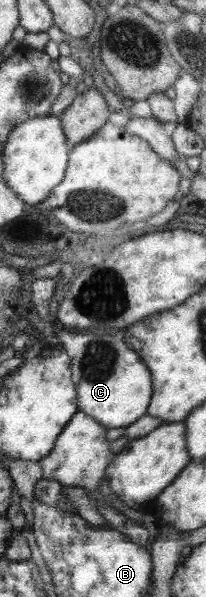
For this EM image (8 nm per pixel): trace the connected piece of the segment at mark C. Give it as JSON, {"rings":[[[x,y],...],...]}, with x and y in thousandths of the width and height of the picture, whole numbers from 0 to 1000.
{"rings":[[[320,554],[267,558],[272,573],[340,598],[340,633],[379,650],[379,687],[432,695],[515,719],[617,715],[675,697],[709,695],[714,677],[743,665],[743,635],[728,618],[655,586],[549,563],[359,559]]]}

